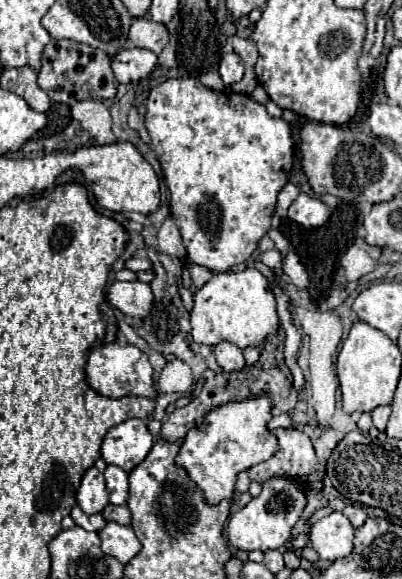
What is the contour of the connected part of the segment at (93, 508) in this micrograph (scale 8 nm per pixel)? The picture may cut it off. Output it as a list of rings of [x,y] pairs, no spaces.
[[[96,466],[86,470],[76,494],[76,502],[84,514],[98,514],[108,506],[108,490],[104,474]]]

